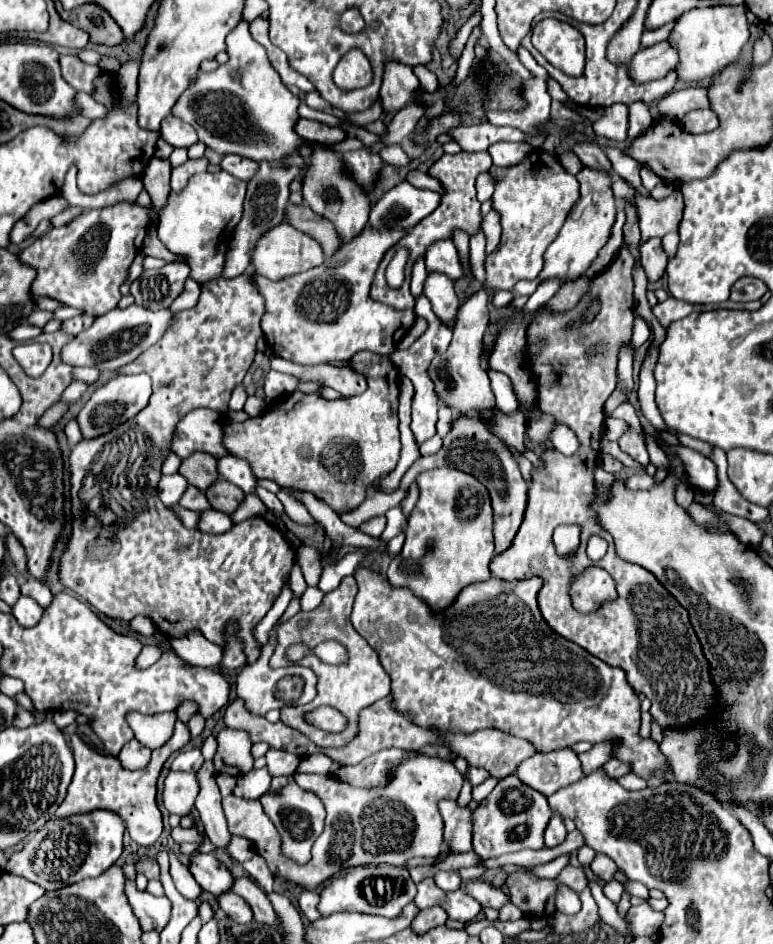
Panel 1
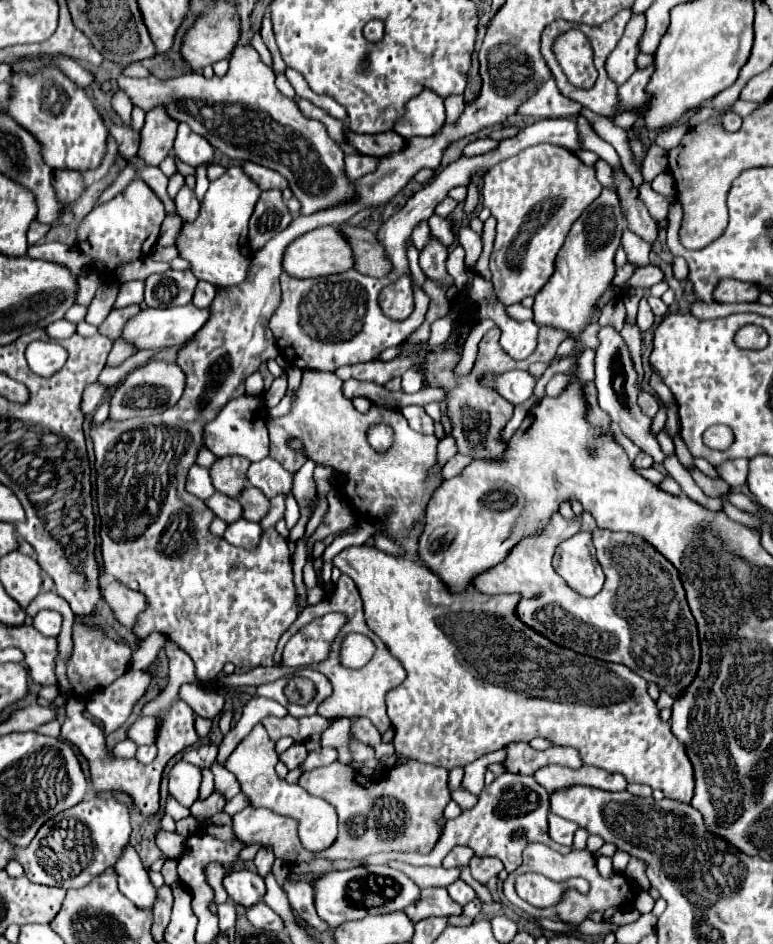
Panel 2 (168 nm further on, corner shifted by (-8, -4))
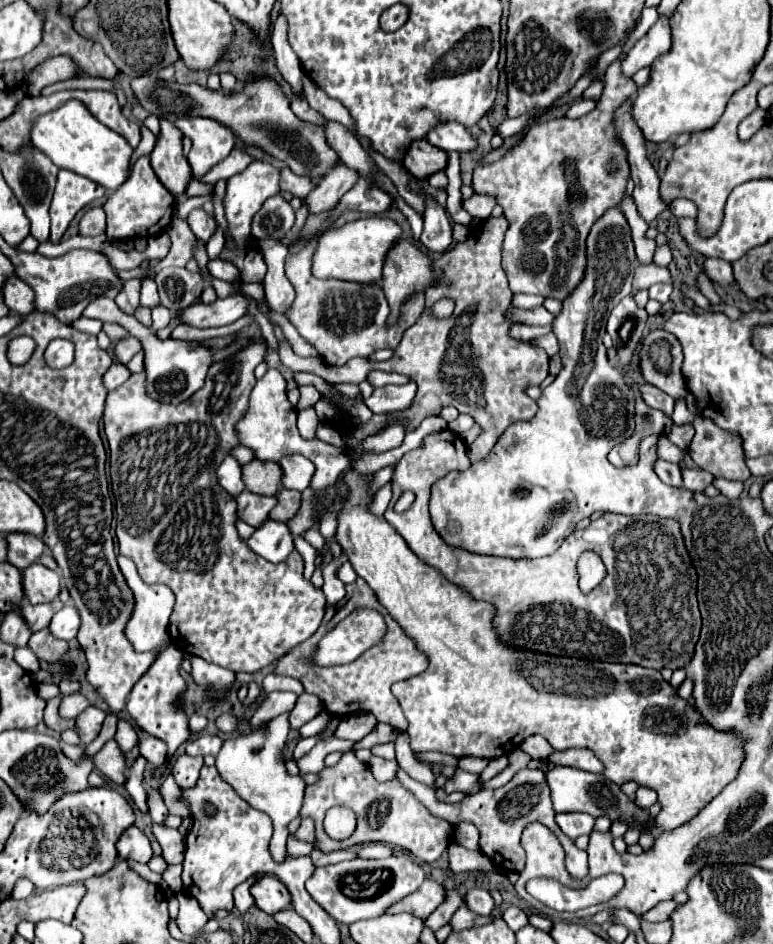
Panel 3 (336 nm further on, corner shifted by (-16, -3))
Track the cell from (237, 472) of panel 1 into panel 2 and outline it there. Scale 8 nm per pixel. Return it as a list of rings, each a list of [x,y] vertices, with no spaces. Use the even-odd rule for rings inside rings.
[[[264,458],[260,462],[250,464],[246,480],[250,486],[264,490],[266,498],[272,498],[276,494],[288,494],[292,488],[292,474],[288,474],[280,466],[280,462],[272,458]]]

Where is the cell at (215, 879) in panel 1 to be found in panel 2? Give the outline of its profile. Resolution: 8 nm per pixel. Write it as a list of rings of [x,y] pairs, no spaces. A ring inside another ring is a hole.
[[[234,870],[234,872],[228,872],[222,880],[228,896],[236,902],[236,904],[242,904],[244,908],[248,906],[254,906],[266,892],[266,886],[264,886],[264,880],[256,874],[256,872],[250,872],[250,870]]]

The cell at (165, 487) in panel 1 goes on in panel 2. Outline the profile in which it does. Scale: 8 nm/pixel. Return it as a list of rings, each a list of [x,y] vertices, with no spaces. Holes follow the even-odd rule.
[[[192,466],[186,474],[186,492],[204,500],[210,498],[216,490],[212,488],[210,476],[208,476],[208,468],[200,468],[200,466]]]

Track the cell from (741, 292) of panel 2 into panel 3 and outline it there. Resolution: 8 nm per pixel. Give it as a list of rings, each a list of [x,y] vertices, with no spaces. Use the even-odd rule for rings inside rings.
[[[706,257],[704,259],[704,273],[720,283],[720,285],[730,285],[734,283],[734,277],[732,277],[732,267],[728,261],[722,261],[722,259],[716,259],[716,257]]]

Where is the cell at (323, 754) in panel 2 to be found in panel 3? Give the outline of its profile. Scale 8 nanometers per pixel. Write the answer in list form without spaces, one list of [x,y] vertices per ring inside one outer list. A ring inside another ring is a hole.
[[[379,722],[370,734],[356,742],[353,747],[353,751],[356,752],[358,749],[362,748],[371,749],[376,744],[395,742],[398,735],[399,732],[392,729],[390,725]]]

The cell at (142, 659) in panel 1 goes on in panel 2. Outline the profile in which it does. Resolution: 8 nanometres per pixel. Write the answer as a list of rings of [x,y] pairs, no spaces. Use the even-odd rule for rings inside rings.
[[[130,668],[124,674],[124,678],[118,678],[116,682],[100,690],[100,694],[96,694],[92,700],[88,700],[86,710],[96,720],[102,720],[104,732],[110,734],[128,720],[134,704],[144,696],[150,682],[152,682],[150,670]]]

